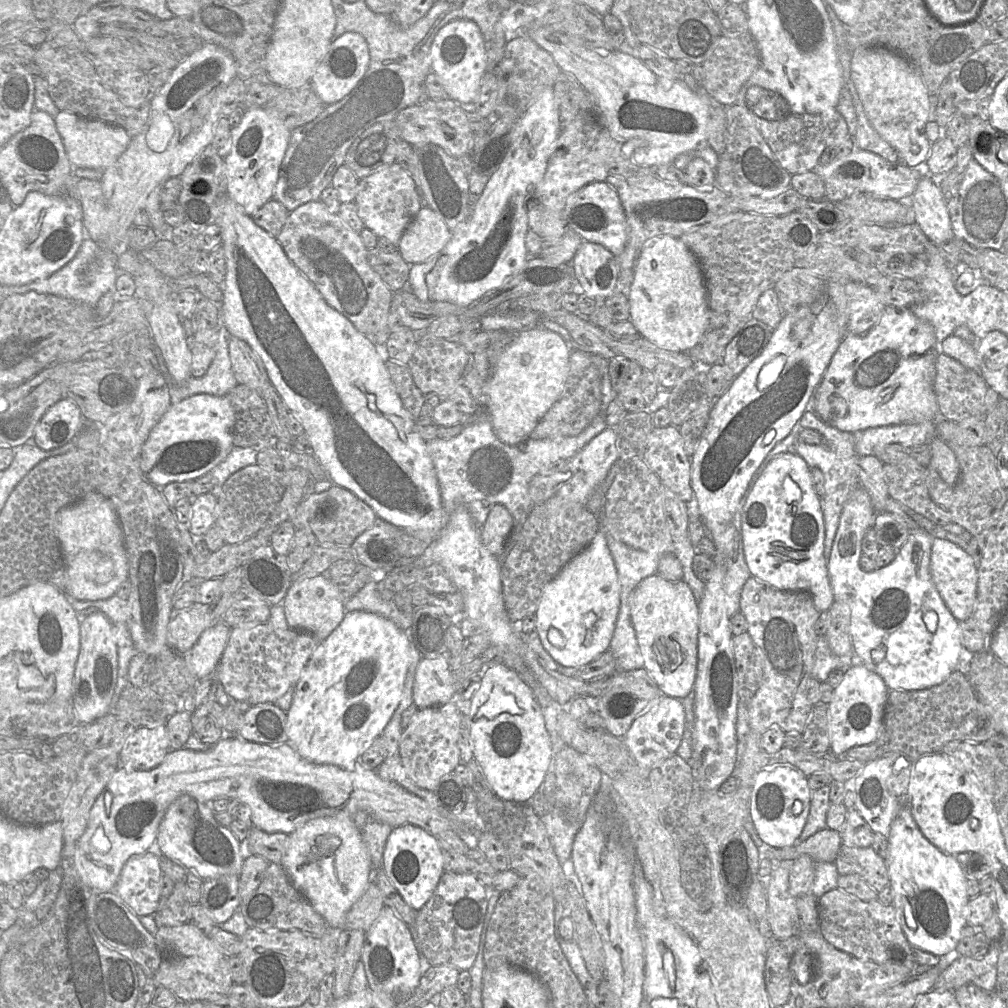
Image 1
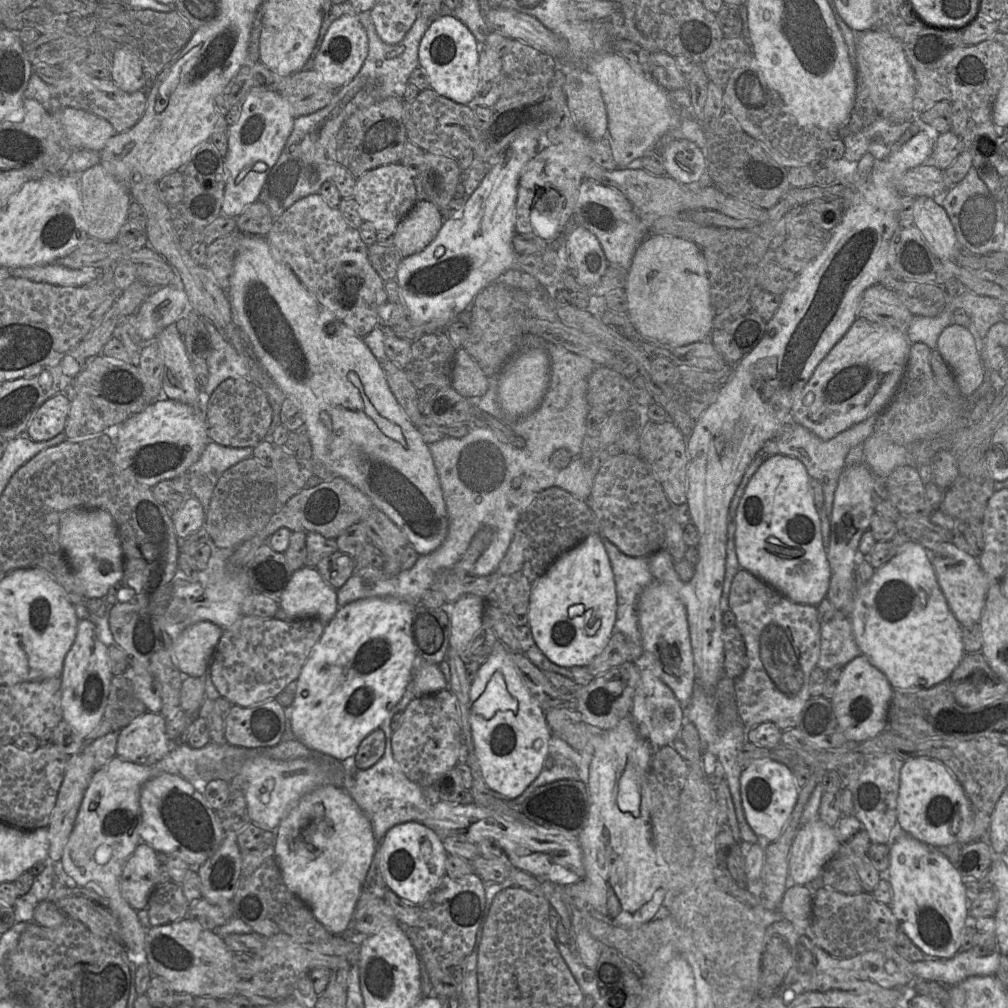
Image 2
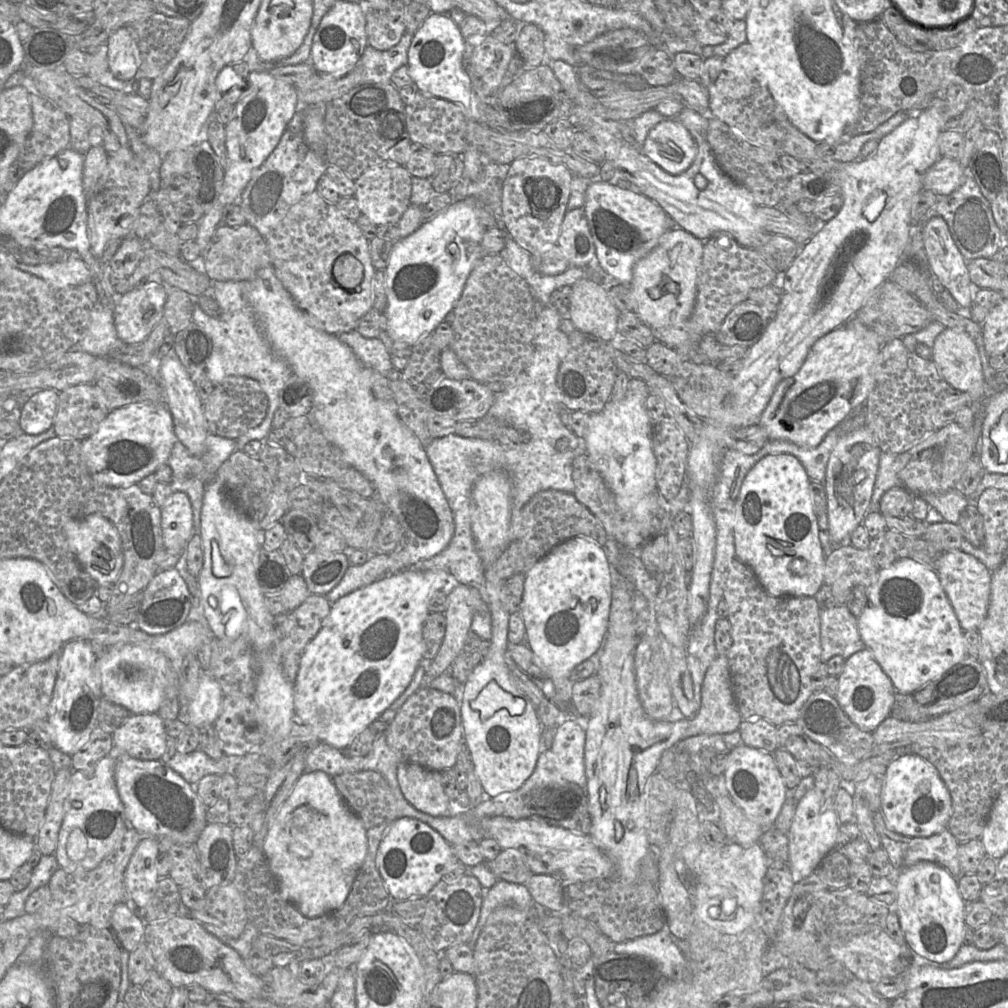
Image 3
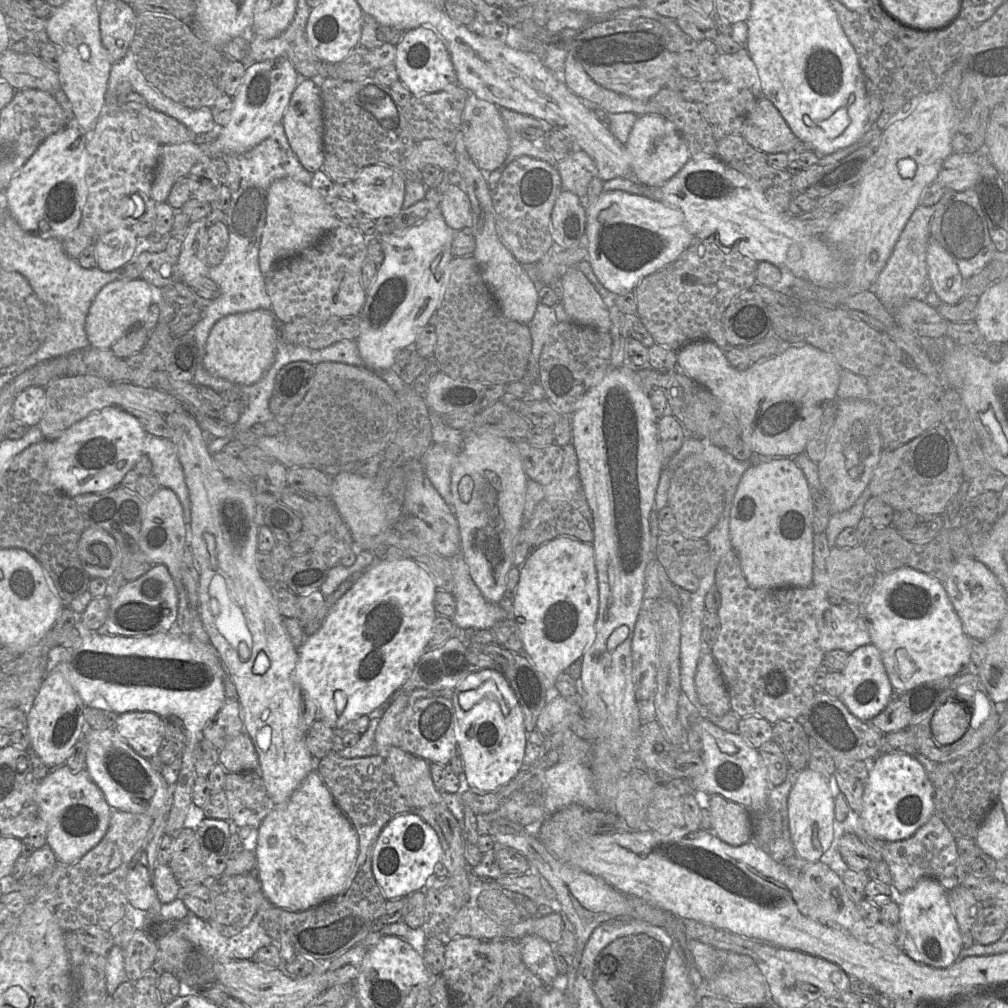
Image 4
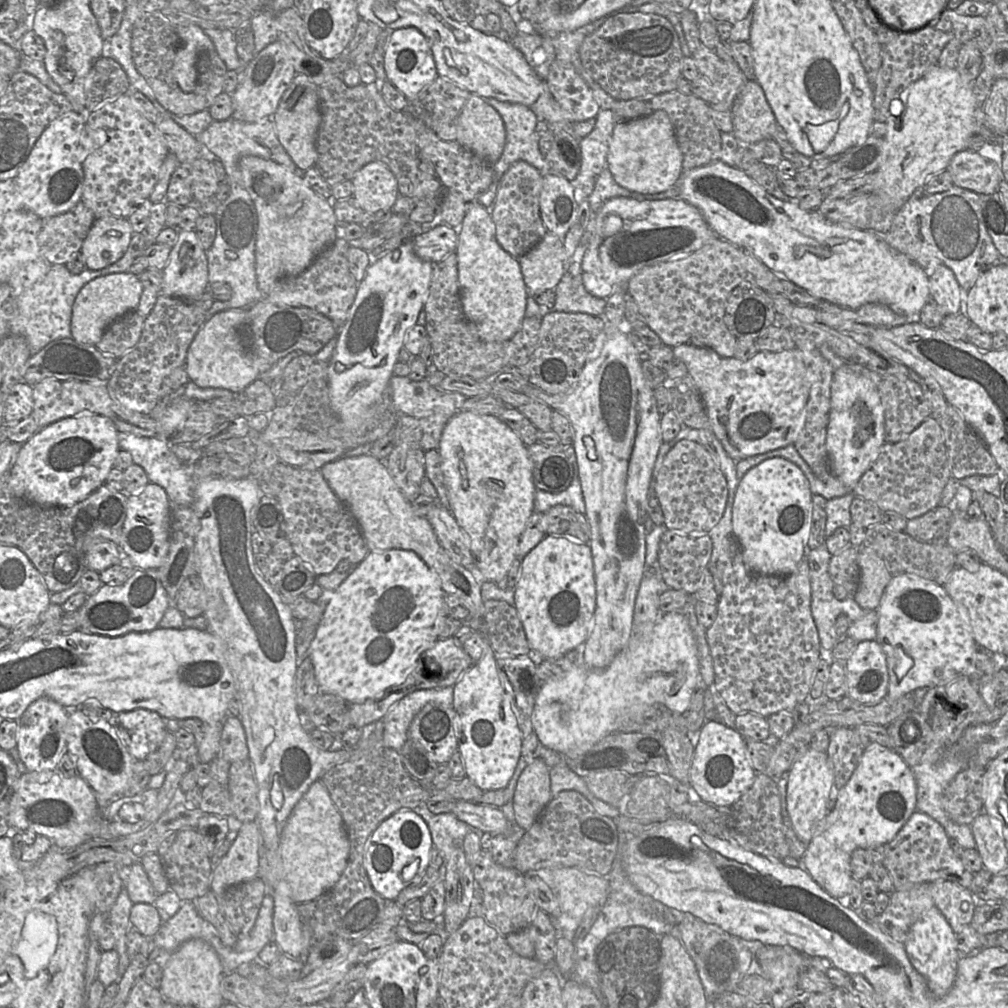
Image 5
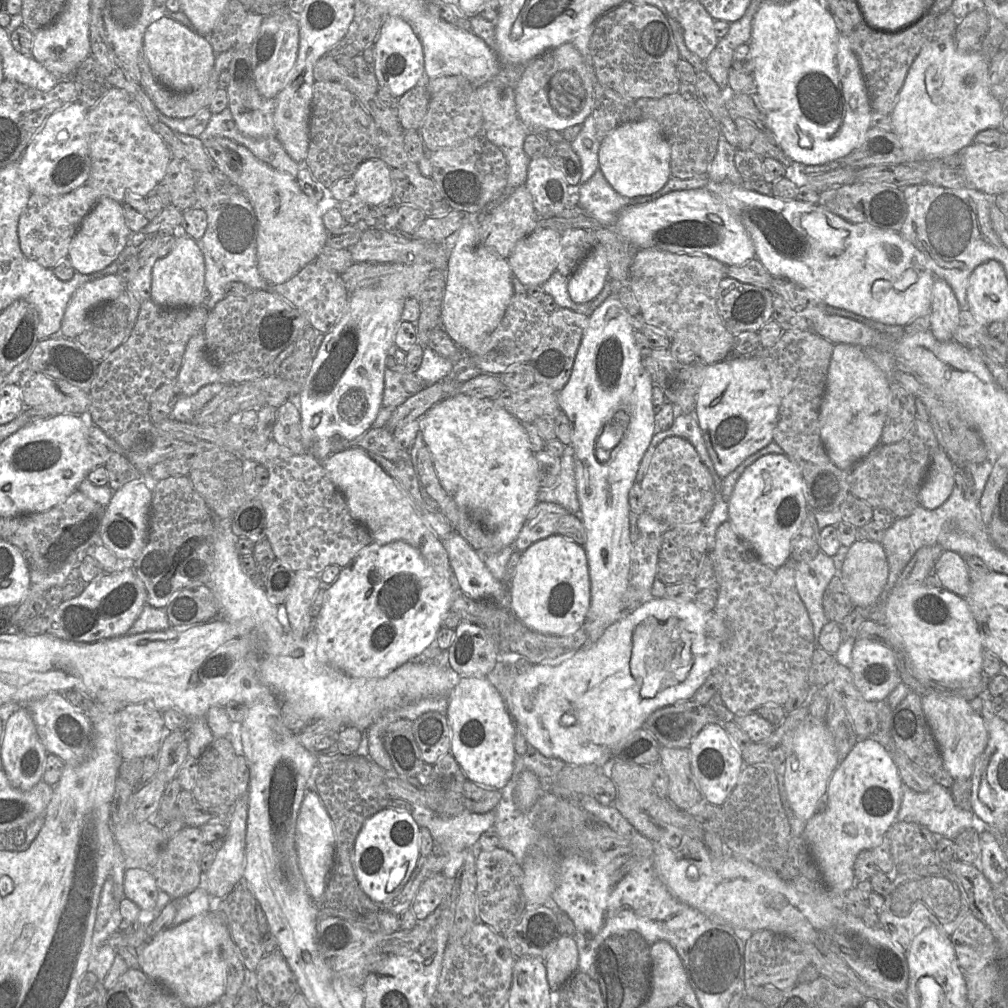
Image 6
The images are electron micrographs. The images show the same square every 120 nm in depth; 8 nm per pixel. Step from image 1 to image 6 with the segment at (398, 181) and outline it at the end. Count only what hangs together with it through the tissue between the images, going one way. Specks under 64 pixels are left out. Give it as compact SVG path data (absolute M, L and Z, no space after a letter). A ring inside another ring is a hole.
M381 159L363 161L353 179L356 195L371 206L379 206L393 197L391 172Z

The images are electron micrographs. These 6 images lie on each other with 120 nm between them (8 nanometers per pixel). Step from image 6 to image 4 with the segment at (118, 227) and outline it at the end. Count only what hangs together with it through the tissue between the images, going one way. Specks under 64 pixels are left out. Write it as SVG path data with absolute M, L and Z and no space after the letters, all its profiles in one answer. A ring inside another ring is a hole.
M124 227L99 235L93 244L97 268L105 272L118 271L132 258L137 237L131 228Z

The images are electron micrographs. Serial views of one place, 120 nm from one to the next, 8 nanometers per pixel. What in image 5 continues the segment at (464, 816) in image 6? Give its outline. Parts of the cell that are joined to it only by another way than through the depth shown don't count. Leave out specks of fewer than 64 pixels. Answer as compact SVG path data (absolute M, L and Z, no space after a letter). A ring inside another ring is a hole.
M417 806L415 812L427 823L434 847L447 865L454 847L462 846L472 827L458 819L453 813L434 814L426 806Z

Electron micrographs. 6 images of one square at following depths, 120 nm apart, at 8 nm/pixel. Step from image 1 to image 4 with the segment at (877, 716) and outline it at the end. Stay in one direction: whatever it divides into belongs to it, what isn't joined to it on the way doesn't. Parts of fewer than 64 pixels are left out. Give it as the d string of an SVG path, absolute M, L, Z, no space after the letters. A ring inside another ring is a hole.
M872 643L857 648L849 655L842 674L841 701L855 717L861 721L870 722L885 709L894 693L879 649Z

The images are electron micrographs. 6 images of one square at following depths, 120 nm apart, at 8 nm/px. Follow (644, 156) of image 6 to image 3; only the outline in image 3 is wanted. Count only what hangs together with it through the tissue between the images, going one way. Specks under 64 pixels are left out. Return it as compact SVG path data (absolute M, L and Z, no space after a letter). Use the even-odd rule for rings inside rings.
M665 118L648 133L641 151L671 175L685 172L693 163L698 145L689 131L676 119Z

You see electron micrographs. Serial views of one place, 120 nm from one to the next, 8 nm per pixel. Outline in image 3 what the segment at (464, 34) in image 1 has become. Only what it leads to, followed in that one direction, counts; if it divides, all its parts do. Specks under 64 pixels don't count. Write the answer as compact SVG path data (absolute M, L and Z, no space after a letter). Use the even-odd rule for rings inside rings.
M431 13L413 34L406 65L417 91L456 103L466 118L472 119L470 111L472 82L463 66L465 50L466 41L460 26L447 14Z

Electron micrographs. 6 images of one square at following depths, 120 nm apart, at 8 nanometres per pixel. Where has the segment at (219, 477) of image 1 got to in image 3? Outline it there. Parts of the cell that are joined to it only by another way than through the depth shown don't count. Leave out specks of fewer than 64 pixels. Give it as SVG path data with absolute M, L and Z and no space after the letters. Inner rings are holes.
M209 433L206 438L206 449L201 456L192 455L179 441L171 450L167 465L172 469L172 481L170 483L173 491L186 493L191 501L193 509L193 533L199 533L201 527L201 510L206 485L216 478L221 465L237 451L237 442L233 439L224 438Z

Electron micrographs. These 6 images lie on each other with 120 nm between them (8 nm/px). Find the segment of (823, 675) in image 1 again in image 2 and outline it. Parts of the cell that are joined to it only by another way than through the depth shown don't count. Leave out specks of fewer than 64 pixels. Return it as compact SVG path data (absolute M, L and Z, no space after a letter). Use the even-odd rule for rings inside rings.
M833 618L829 622L821 625L820 628L820 657L817 666L828 671L836 665L846 665L857 656L861 655L853 634L850 618Z

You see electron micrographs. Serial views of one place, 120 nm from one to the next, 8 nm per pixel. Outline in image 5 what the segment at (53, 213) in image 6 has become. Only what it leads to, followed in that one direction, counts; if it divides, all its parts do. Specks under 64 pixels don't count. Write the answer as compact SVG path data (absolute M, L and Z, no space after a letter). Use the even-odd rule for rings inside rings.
M80 201L73 209L42 219L38 243L42 254L53 264L66 264L81 246L96 217Z

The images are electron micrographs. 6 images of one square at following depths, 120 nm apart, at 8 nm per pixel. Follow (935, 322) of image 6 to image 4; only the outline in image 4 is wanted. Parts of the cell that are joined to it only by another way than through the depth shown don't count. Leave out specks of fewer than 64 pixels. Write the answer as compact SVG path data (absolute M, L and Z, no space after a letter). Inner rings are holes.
M930 242L927 247L927 278L944 303L957 304L963 299L964 279L959 268L937 242Z

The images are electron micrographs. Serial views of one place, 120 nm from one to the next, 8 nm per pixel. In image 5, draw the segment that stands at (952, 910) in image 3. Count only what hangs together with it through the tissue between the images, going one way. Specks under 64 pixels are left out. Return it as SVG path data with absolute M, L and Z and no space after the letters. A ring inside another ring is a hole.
M935 905L925 909L912 925L903 947L913 967L927 980L933 995L946 995L955 982L962 955L957 947L956 933Z

